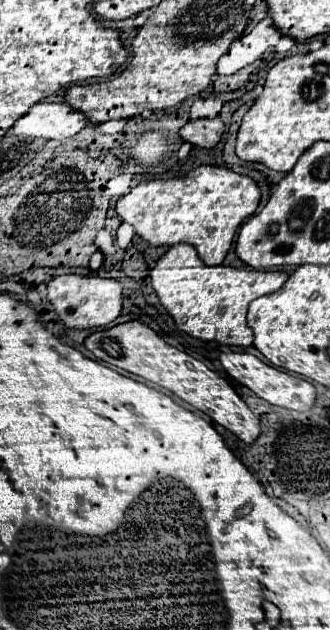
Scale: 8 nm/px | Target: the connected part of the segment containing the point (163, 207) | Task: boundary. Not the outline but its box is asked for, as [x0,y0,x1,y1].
[117,166,261,266]

